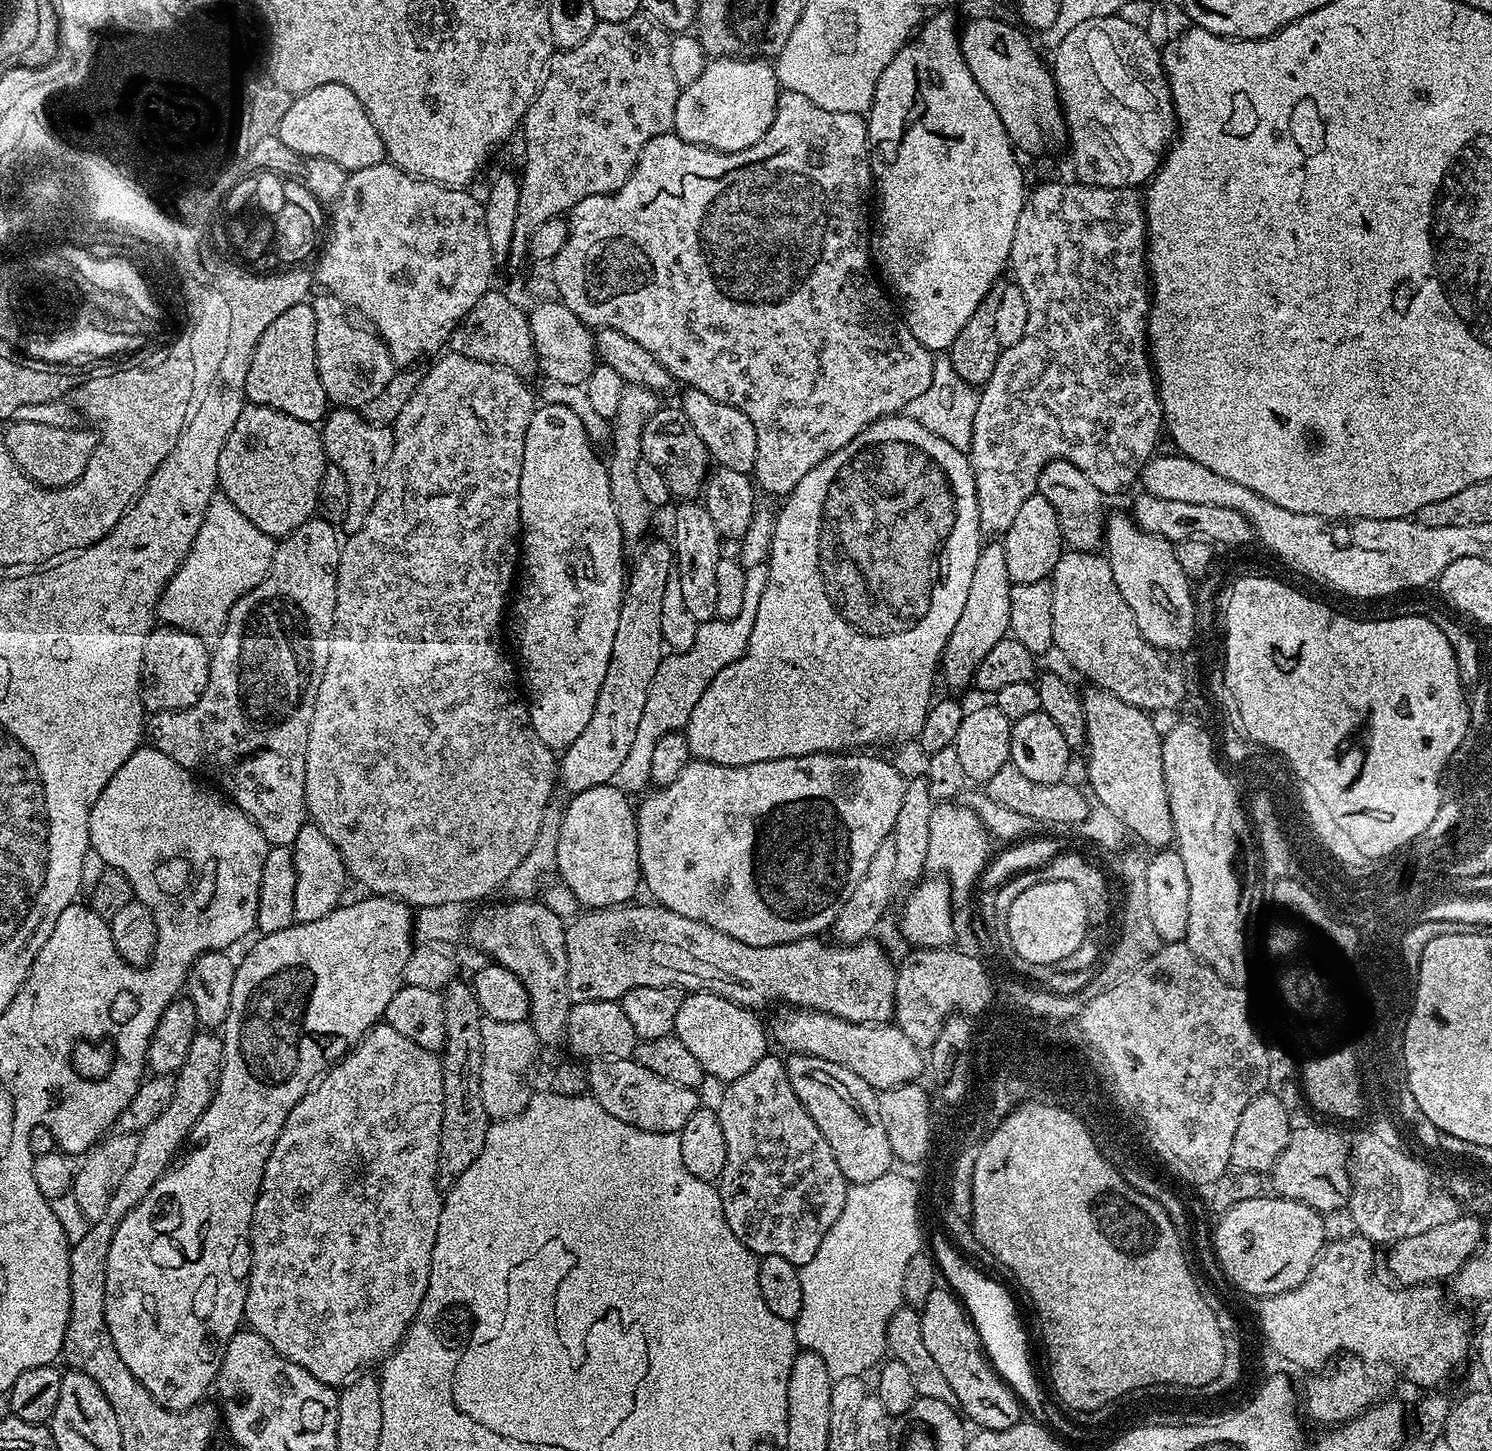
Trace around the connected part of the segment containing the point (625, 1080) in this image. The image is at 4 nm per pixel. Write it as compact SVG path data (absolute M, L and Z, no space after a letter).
M593 1060L587 1065L588 1092L602 1110L622 1118L622 1122L635 1124L647 1132L683 1132L690 1116L702 1107L700 1092L694 1088L678 1086L678 1082L664 1080L654 1070L646 1070L637 1060Z

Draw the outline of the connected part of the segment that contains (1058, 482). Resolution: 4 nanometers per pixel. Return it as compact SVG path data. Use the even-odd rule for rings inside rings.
M1065 460L1050 461L1038 478L1036 491L1046 498L1046 502L1050 502L1050 506L1054 506L1054 514L1058 514L1060 523L1060 534L1069 549L1091 552L1101 547L1106 536L1106 500L1094 482L1090 482L1090 478L1078 470L1078 466Z

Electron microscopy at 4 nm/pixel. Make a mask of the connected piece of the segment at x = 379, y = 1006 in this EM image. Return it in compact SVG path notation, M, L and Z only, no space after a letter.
M368 894L365 897L365 900L356 900L353 904L341 903L340 907L326 914L326 918L318 918L318 922L297 922L286 930L278 930L269 936L261 935L260 941L244 957L239 957L234 974L234 990L230 994L230 1014L226 1014L222 1029L224 1053L216 1093L212 1096L210 1106L190 1130L186 1147L172 1161L172 1166L164 1171L162 1178L154 1182L154 1186L150 1186L146 1198L142 1198L142 1202L138 1202L138 1206L131 1208L126 1218L122 1218L112 1235L104 1275L104 1321L114 1342L114 1350L118 1350L118 1358L126 1362L126 1370L130 1370L130 1374L134 1374L134 1378L138 1378L138 1382L142 1382L142 1386L150 1390L157 1404L171 1412L184 1412L187 1408L197 1407L203 1401L200 1399L215 1385L218 1348L208 1344L208 1336L213 1336L219 1342L226 1342L235 1332L241 1331L245 1323L248 1275L252 1269L252 1215L260 1193L266 1158L270 1158L270 1150L274 1150L274 1142L290 1110L294 1110L294 1106L307 1094L308 1089L337 1060L348 1055L370 1029L383 1021L386 1006L390 1006L390 998L394 998L394 994L398 994L404 984L406 958L410 958L414 947L413 909L392 896Z

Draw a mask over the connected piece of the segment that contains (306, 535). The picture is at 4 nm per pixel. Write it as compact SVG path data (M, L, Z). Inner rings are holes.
M313 518L298 526L298 530L283 537L276 545L276 553L266 578L258 586L254 586L254 590L238 598L238 602L234 602L234 606L229 610L224 631L215 641L216 648L214 644L210 652L212 657L210 678L206 682L206 690L202 690L202 698L198 698L198 702L194 702L194 706L189 708L153 712L146 720L147 743L162 754L166 754L166 758L174 758L178 766L188 769L191 773L205 772L206 775L213 776L221 784L219 787L234 801L236 807L241 808L253 820L258 830L262 830L262 834L272 846L291 846L294 838L298 838L298 830L302 830L302 826L309 819L306 806L306 742L310 730L310 718L314 714L314 698L318 698L318 682L322 682L322 674L330 658L330 638L336 621L336 575L342 547L341 537L336 537L336 532L337 529L329 520Z

